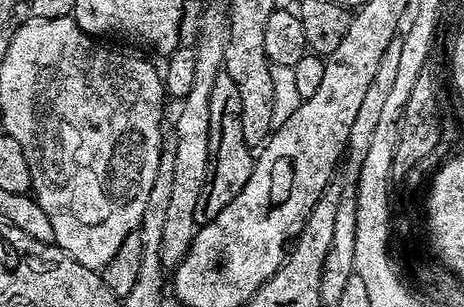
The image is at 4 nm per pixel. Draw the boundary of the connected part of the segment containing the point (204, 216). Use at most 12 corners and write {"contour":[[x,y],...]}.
{"contour":[[221,71],[210,91],[208,178],[194,207],[213,221],[246,187],[242,95]]}

